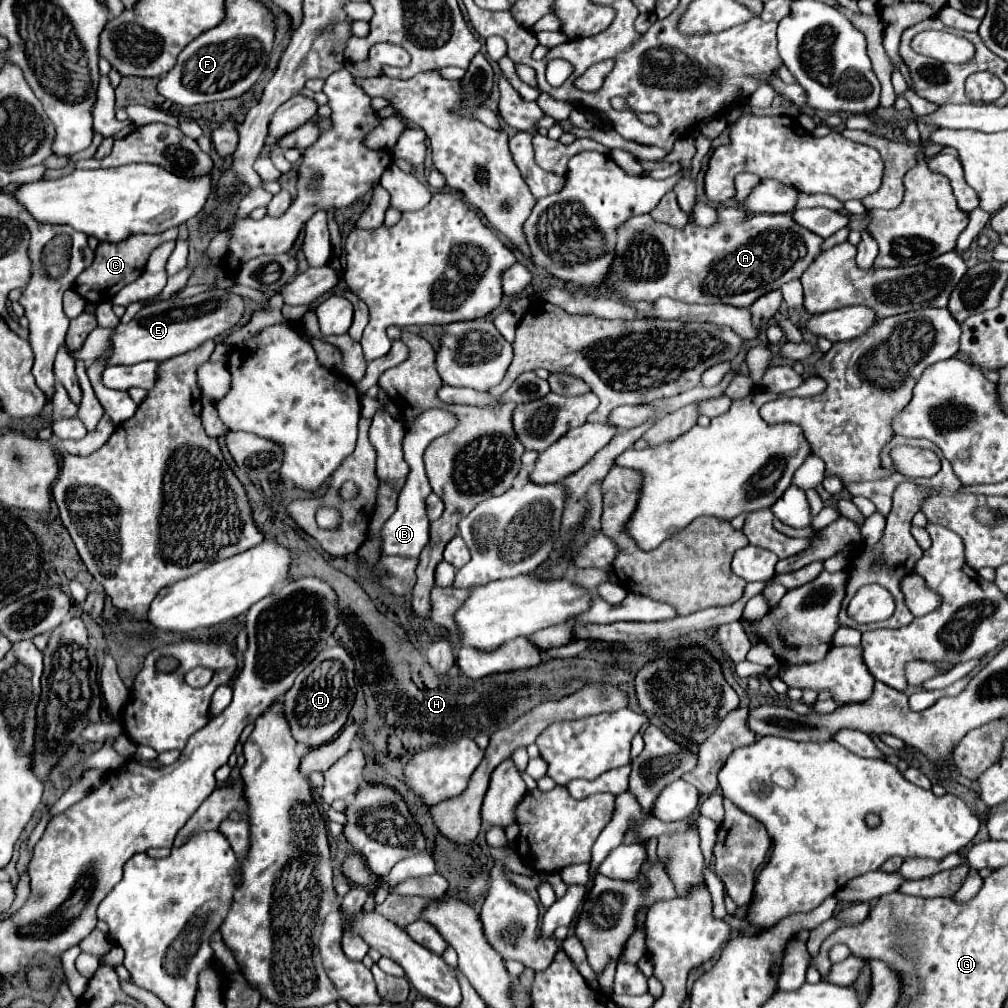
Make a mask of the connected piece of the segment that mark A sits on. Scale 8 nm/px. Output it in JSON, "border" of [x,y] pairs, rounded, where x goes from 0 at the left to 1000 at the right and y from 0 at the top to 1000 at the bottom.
{"border":[[[711,206],[711,220],[703,226],[684,220],[680,226],[670,226],[664,222],[648,220],[644,212],[628,214],[612,226],[612,244],[610,256],[600,278],[590,286],[576,286],[566,280],[561,280],[561,288],[566,294],[572,294],[574,288],[580,288],[584,294],[598,294],[614,302],[624,304],[622,300],[652,300],[662,294],[680,302],[725,302],[741,306],[757,294],[759,290],[775,286],[779,280],[793,276],[807,256],[813,252],[816,236],[793,224],[785,212],[749,212],[741,214],[733,206]]]}

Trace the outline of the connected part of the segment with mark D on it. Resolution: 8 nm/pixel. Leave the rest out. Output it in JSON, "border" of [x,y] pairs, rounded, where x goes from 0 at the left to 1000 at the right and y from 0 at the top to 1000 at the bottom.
{"border":[[[340,641],[322,643],[305,659],[305,663],[295,671],[293,679],[283,688],[283,710],[289,718],[293,734],[303,736],[305,740],[316,740],[336,728],[352,694],[350,673],[352,663]]]}

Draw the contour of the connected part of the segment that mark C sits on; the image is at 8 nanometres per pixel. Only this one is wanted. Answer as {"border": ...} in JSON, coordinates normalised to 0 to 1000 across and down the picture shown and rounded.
{"border":[[[168,226],[160,232],[128,234],[128,238],[122,238],[120,242],[98,242],[94,248],[92,262],[86,268],[82,268],[78,272],[78,276],[74,278],[74,290],[80,292],[90,302],[98,302],[98,300],[112,296],[118,286],[134,280],[142,272],[146,256],[152,246],[156,246],[158,242],[162,242],[166,238],[174,238],[174,236],[176,236],[176,226]]]}

